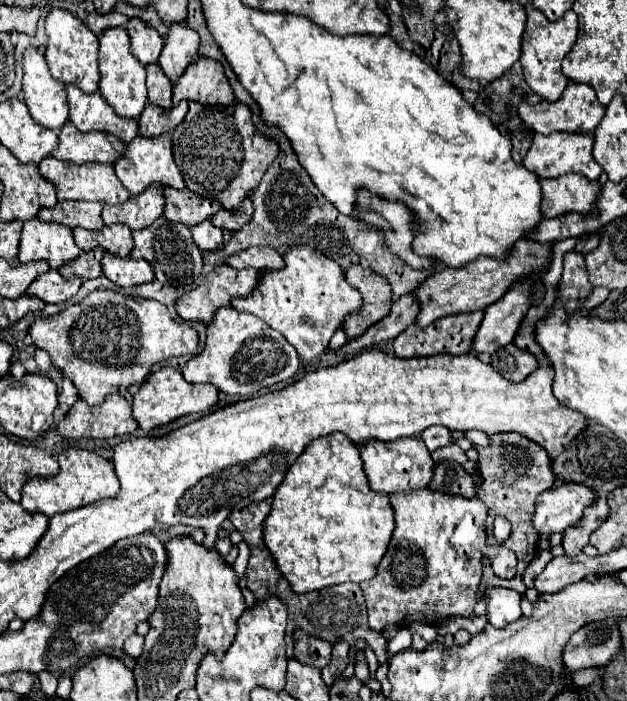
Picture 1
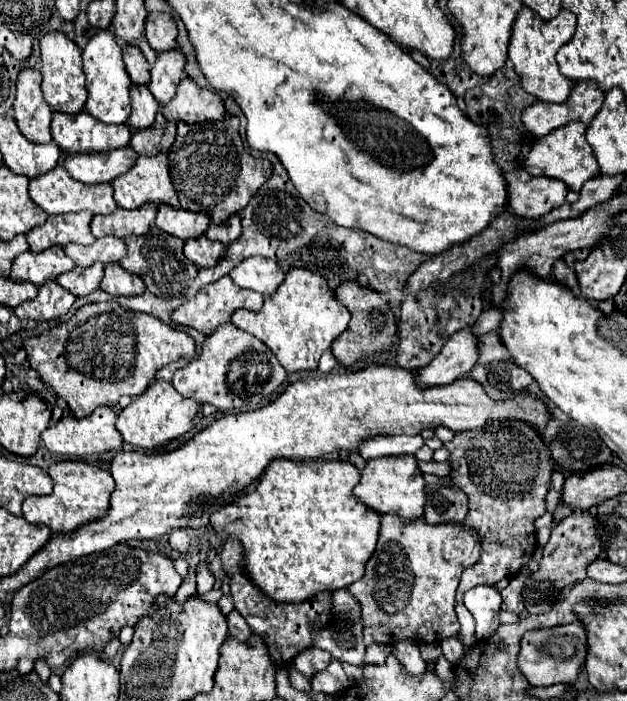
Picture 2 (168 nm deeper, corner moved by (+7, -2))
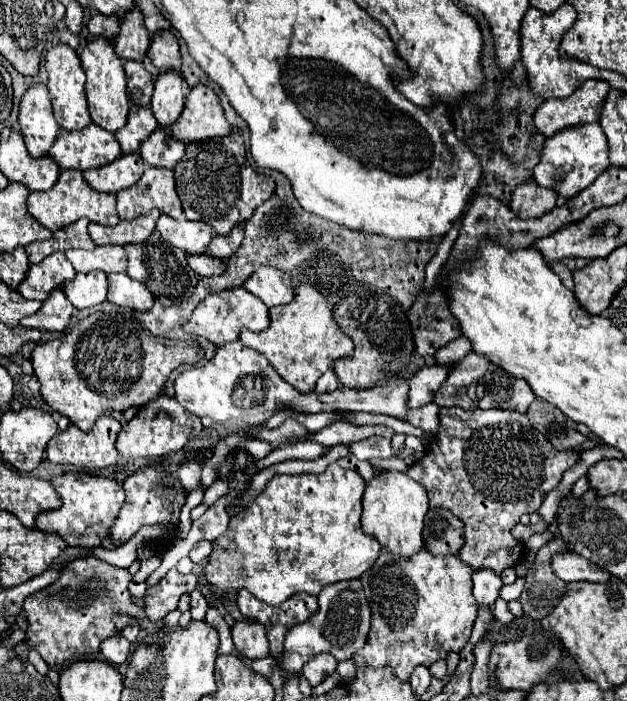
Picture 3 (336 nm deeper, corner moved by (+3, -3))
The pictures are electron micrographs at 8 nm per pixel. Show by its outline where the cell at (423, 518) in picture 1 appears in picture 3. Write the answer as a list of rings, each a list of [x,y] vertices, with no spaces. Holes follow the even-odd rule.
[[[423,548],[413,558],[403,560],[391,556],[387,550],[381,550],[375,564],[361,576],[371,606],[371,630],[367,646],[363,646],[363,650],[359,650],[355,658],[351,658],[355,666],[391,666],[393,674],[399,680],[407,682],[415,666],[429,666],[445,658],[449,652],[459,652],[471,636],[471,628],[479,610],[479,604],[471,594],[471,572],[471,566],[461,562],[459,556],[431,556]]]

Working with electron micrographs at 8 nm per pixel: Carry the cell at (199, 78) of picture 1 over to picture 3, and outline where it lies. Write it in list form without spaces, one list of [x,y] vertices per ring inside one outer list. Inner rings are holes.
[[[195,86],[187,96],[181,118],[171,126],[171,136],[181,142],[201,142],[209,138],[223,138],[231,132],[223,116],[217,94],[209,86]]]

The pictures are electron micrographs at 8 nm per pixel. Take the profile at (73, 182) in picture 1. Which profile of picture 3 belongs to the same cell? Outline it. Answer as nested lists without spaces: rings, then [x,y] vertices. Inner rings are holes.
[[[63,170],[59,174],[57,184],[51,190],[31,192],[29,200],[27,200],[27,210],[41,226],[45,226],[53,232],[77,222],[79,218],[87,218],[87,220],[103,224],[103,226],[115,226],[119,222],[119,216],[115,210],[115,194],[101,194],[101,192],[93,190],[85,182],[83,172],[79,172],[79,170]]]

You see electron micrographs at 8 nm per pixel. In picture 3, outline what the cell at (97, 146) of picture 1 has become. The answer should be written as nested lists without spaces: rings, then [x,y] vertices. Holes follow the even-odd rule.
[[[127,154],[127,156],[119,156],[115,162],[95,168],[95,170],[87,170],[83,172],[85,180],[89,182],[91,188],[95,188],[97,192],[121,192],[129,186],[133,186],[145,172],[145,162],[139,158],[139,154]]]

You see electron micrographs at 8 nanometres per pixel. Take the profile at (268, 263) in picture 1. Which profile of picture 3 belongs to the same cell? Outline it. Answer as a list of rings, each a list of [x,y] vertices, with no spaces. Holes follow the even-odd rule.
[[[261,266],[259,270],[255,270],[255,274],[251,274],[251,278],[247,278],[243,288],[249,290],[251,294],[255,294],[257,298],[261,298],[269,308],[287,304],[295,296],[291,276],[287,272],[275,270],[271,266]]]

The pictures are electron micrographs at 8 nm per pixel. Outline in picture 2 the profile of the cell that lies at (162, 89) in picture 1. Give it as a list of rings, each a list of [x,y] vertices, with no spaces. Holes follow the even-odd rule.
[[[131,85],[131,117],[127,121],[129,127],[151,127],[155,123],[155,115],[159,111],[159,103],[151,97],[147,85]]]

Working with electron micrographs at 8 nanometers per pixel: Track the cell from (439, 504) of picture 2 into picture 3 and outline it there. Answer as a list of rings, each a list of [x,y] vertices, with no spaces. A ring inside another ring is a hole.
[[[433,508],[427,512],[423,546],[435,556],[453,556],[463,546],[463,522],[449,510]]]

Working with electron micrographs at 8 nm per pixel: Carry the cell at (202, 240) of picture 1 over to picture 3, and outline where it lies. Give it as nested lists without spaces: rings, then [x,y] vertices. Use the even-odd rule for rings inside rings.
[[[191,254],[187,258],[191,270],[201,276],[201,278],[207,278],[207,276],[221,276],[223,270],[225,270],[225,262],[219,260],[219,258],[211,258],[207,254]]]

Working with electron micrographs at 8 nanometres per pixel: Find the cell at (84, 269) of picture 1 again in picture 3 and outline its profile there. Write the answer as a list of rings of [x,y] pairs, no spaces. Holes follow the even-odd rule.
[[[99,270],[91,274],[77,274],[77,278],[65,282],[61,290],[77,310],[97,306],[107,298],[107,274]]]

